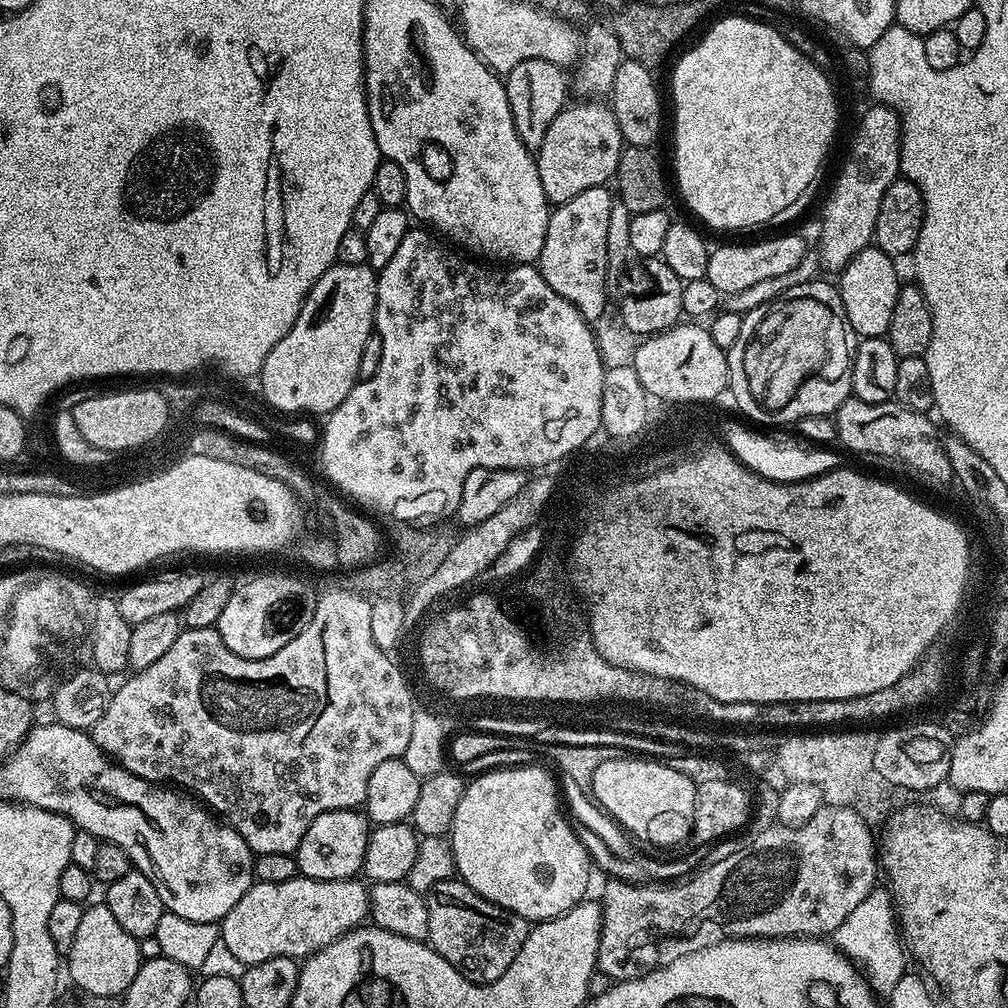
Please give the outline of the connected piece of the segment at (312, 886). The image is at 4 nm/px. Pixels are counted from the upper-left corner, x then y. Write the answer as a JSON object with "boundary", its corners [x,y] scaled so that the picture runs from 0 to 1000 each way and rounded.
{"boundary":[[[295,867],[288,875],[251,876],[236,899],[217,914],[217,934],[243,958],[264,954],[264,950],[297,953],[311,948],[366,912],[366,882],[355,874],[313,873]]]}

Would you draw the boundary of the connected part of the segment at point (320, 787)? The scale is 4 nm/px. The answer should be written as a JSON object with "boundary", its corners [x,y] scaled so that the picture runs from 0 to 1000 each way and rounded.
{"boundary":[[[333,583],[330,587],[318,586],[313,597],[312,613],[304,617],[300,629],[296,629],[288,637],[284,637],[280,645],[264,653],[249,655],[232,649],[232,645],[228,645],[224,637],[220,637],[214,623],[183,623],[173,641],[169,641],[169,645],[165,645],[165,649],[161,649],[161,653],[157,653],[153,661],[132,666],[131,672],[116,687],[114,684],[108,689],[101,712],[97,712],[97,716],[89,724],[91,734],[114,757],[137,772],[147,774],[150,778],[174,780],[188,787],[195,786],[190,788],[197,791],[211,807],[219,806],[214,808],[221,811],[246,836],[254,849],[293,846],[294,840],[300,835],[300,827],[304,827],[308,815],[312,815],[315,808],[344,802],[356,803],[360,799],[363,780],[367,780],[367,768],[371,768],[371,764],[374,760],[379,760],[379,756],[400,751],[403,739],[407,737],[411,708],[415,704],[415,698],[409,695],[409,683],[405,680],[400,665],[388,655],[390,652],[386,648],[379,646],[371,637],[371,628],[367,625],[368,598],[356,586],[342,583]]]}

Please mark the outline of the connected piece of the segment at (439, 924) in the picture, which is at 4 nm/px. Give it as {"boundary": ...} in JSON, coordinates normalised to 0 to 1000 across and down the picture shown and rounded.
{"boundary":[[[455,871],[435,875],[435,879],[431,879],[428,885],[424,886],[423,892],[427,907],[424,936],[428,937],[429,941],[435,946],[438,946],[438,950],[442,950],[442,954],[446,954],[446,958],[453,960],[462,971],[469,972],[472,976],[490,974],[494,970],[498,970],[498,966],[502,966],[502,962],[506,962],[506,954],[510,954],[514,942],[518,942],[518,935],[522,935],[524,930],[525,914],[478,891],[478,887],[474,887]]]}

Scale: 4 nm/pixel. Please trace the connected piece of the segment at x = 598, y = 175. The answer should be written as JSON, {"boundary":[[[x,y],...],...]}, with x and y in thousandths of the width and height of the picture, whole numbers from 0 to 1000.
{"boundary":[[[575,99],[571,102],[563,104],[551,115],[532,150],[539,190],[550,204],[564,199],[578,188],[604,182],[611,174],[620,146],[616,127],[602,102],[595,99]]]}

